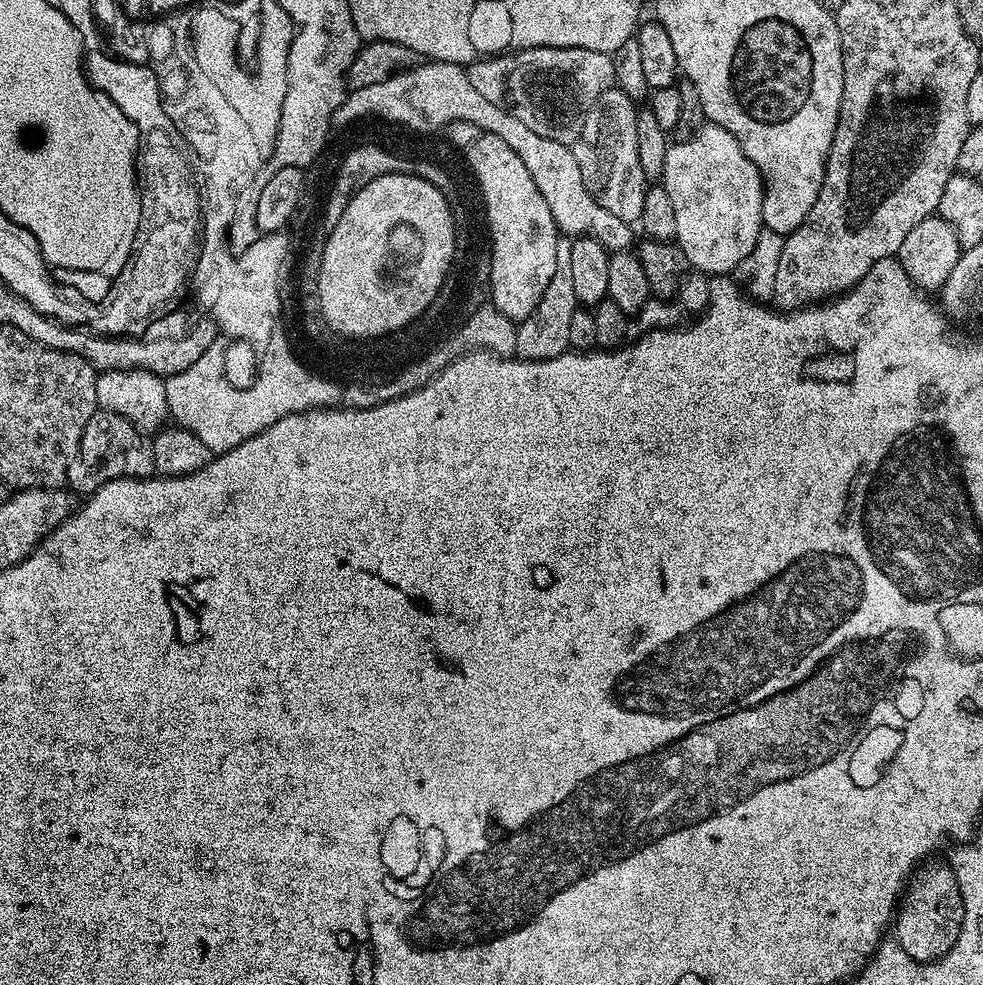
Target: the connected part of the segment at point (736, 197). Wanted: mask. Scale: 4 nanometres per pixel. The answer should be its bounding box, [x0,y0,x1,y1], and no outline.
[662,123,764,276]

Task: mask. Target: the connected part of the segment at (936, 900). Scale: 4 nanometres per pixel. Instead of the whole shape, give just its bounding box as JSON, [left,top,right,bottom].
[898,862,964,964]

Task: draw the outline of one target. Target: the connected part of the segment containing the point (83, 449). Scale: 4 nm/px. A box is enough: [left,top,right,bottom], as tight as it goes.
[78,410,156,485]

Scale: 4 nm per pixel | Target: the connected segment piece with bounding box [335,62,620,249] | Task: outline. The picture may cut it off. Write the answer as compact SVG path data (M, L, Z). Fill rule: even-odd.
M439 62L421 64L424 64L421 68L412 68L409 72L397 71L396 75L387 76L382 82L351 89L338 106L335 118L343 122L351 116L357 116L357 113L372 111L416 125L416 128L432 128L432 124L443 124L444 120L463 117L475 120L483 133L489 132L502 138L506 146L512 144L512 136L520 136L520 140L516 140L516 148L520 148L518 158L526 162L526 170L530 170L534 186L538 186L542 198L546 198L546 206L550 206L557 229L568 238L592 236L607 249L611 244L616 244L616 228L620 228L620 224L616 224L610 210L602 210L602 206L598 206L598 202L594 202L586 190L575 151L567 143L542 138L523 122L516 124L516 119L508 120L508 115L504 116L507 110L502 106L492 108L494 102L489 102L484 95L478 94L478 90L474 90L474 86L470 86L468 73L461 65Z

